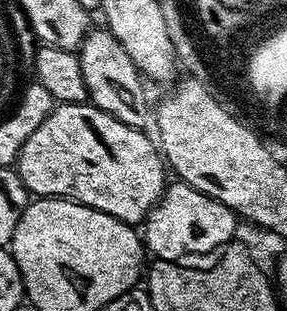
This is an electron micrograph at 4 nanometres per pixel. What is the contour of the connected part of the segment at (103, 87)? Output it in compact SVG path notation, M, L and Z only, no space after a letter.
M105 27L92 28L80 45L78 58L82 63L90 102L106 113L113 114L127 126L143 129L151 114L151 104L146 101L147 87L116 37Z

